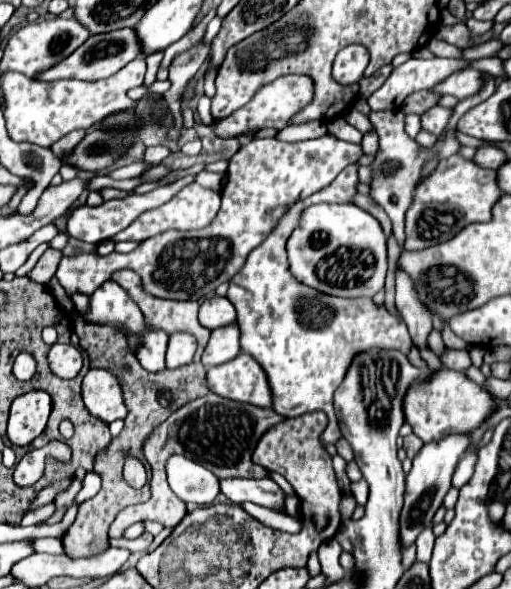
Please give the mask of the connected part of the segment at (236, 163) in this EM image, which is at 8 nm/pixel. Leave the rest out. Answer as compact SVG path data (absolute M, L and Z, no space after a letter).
M324 135L300 143L284 143L276 139L254 139L240 147L230 159L226 183L222 187L222 207L216 219L196 231L164 231L140 243L132 253L110 253L106 257L80 253L62 257L56 279L68 295L80 291L92 295L96 287L110 279L118 269L132 269L142 277L146 293L162 299L206 299L212 297L216 287L230 281L246 263L248 253L258 247L278 221L288 213L294 201L306 199L312 193L330 185L338 173L362 157L362 147L342 141L334 135Z

